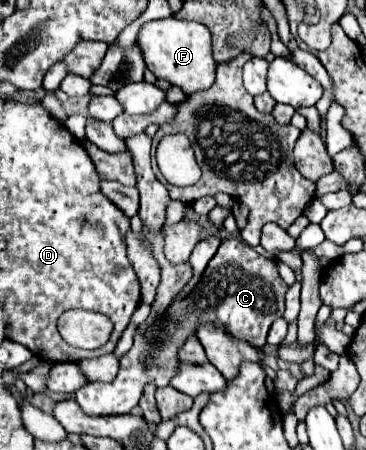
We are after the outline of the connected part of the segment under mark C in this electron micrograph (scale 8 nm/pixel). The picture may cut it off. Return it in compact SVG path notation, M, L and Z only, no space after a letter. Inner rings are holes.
M225 238L217 250L217 256L207 266L207 272L201 276L199 284L185 300L175 300L159 320L151 318L139 328L139 334L149 338L151 346L147 352L127 352L121 360L119 374L111 384L85 384L75 392L75 400L89 416L109 416L109 414L129 414L143 392L147 382L163 388L169 384L171 376L177 372L177 348L183 340L197 332L197 326L203 322L217 322L229 334L249 342L255 348L265 346L267 332L271 324L281 318L285 310L285 292L287 284L277 272L277 264L271 258L257 254L241 238Z

